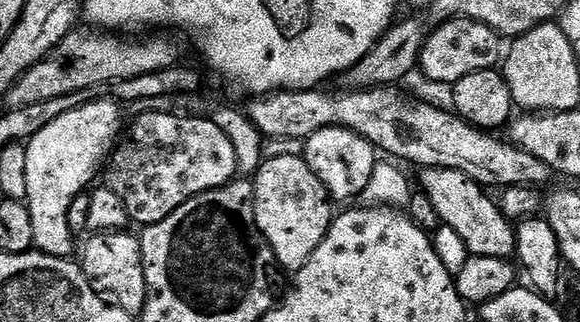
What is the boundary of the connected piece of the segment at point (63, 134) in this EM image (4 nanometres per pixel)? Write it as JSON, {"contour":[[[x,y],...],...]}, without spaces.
{"contour":[[[96,100],[87,106],[79,106],[79,110],[71,110],[55,122],[50,122],[39,130],[25,144],[27,154],[27,194],[24,203],[31,214],[31,226],[35,233],[33,248],[38,252],[45,252],[48,256],[72,257],[73,240],[75,233],[69,225],[69,211],[71,202],[82,195],[94,183],[93,179],[102,175],[103,169],[113,154],[123,135],[123,123],[121,124],[122,105],[115,100]]]}

